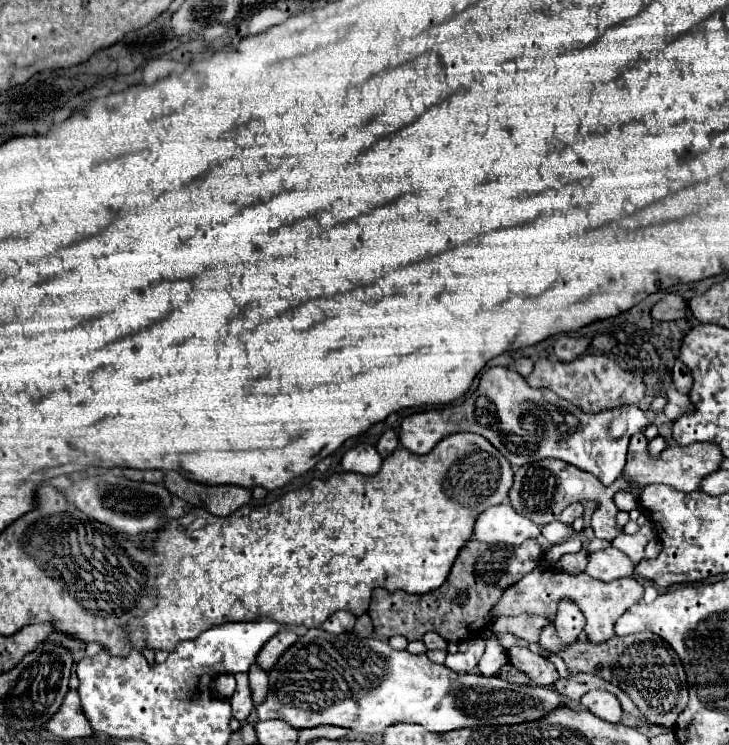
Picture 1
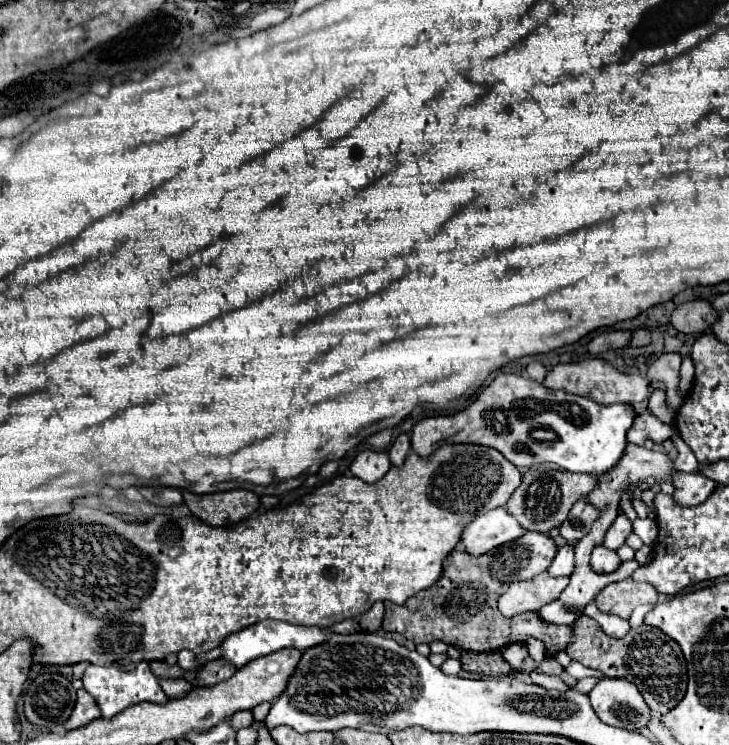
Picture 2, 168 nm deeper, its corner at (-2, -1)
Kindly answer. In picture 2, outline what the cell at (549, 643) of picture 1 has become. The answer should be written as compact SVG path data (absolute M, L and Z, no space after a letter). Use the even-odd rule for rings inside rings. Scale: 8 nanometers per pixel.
M585 614L573 626L575 634L573 642L567 646L567 654L573 660L589 668L601 670L607 676L615 678L623 676L627 680L633 680L653 712L667 714L685 696L687 688L685 656L679 644L659 628L641 624L637 630L629 630L625 638L609 638L607 634L603 634L603 630L599 630L599 624L593 618L587 618Z

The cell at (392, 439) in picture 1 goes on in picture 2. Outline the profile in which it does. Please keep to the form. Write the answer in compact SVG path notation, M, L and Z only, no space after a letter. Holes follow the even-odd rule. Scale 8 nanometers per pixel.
M399 434L397 440L393 442L393 446L387 452L391 462L393 462L393 466L403 466L405 456L409 454L409 450L411 450L411 438L407 434Z

